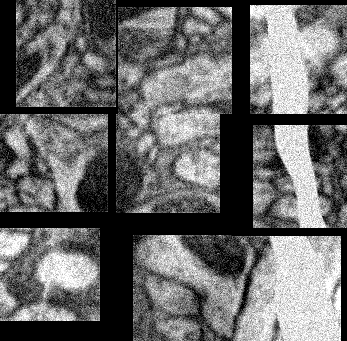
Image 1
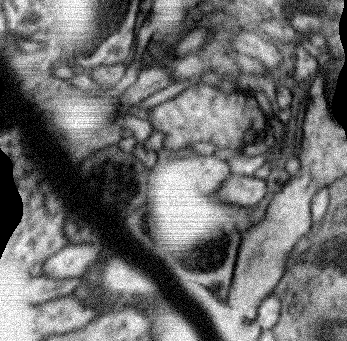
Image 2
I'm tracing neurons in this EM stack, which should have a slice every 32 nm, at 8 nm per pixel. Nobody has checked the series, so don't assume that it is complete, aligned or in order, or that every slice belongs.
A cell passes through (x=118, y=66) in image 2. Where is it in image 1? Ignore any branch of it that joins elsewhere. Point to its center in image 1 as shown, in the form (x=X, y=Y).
(x=125, y=79)

